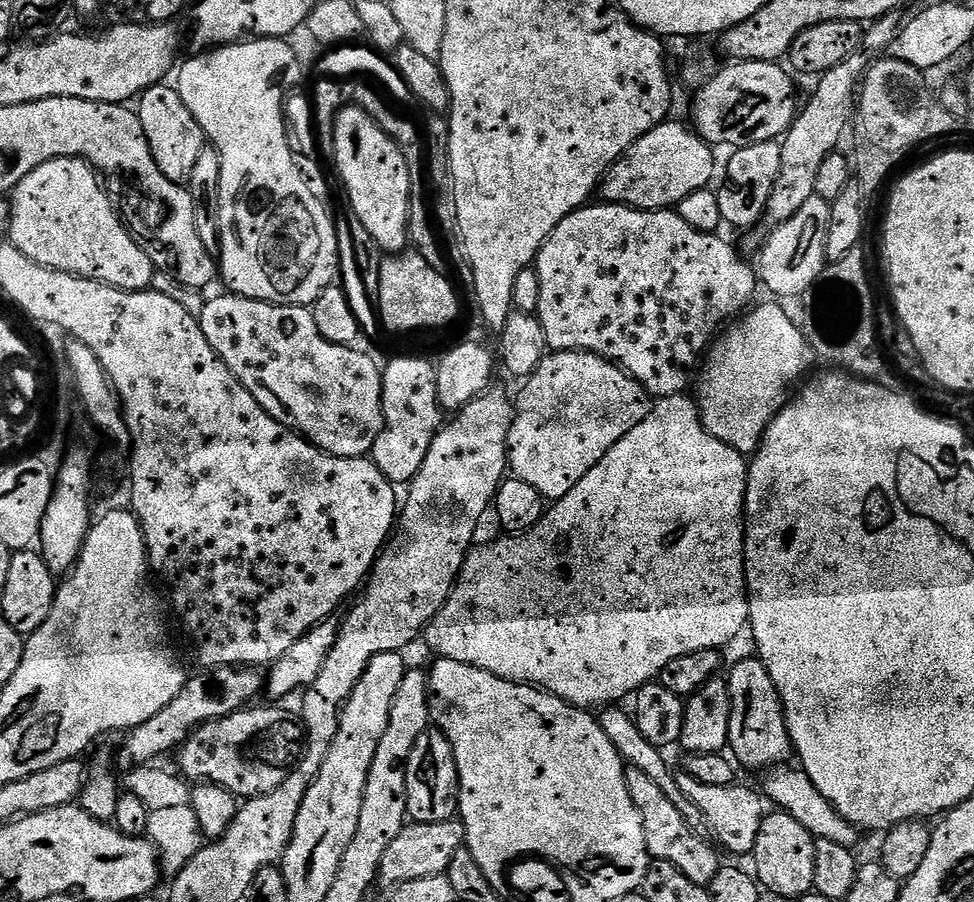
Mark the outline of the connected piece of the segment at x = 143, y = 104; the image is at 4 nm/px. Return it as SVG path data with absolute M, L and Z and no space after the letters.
M161 82L141 92L138 97L138 113L154 160L162 174L170 178L172 183L187 185L190 174L194 174L194 165L198 163L198 158L202 158L206 137L194 114L190 114L190 106L182 102L179 91L175 87L167 88L168 86Z

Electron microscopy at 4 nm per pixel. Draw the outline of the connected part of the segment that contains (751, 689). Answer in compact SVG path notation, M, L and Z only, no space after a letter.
M751 659L738 661L732 673L726 676L732 699L728 748L737 765L767 770L783 765L787 761L784 759L791 757L794 749L778 690L762 661Z

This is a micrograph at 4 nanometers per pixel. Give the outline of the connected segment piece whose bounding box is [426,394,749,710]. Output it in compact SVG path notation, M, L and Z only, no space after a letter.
M687 395L666 396L657 399L651 405L646 414L646 418L642 418L642 422L638 422L638 426L634 426L634 430L630 430L630 434L626 434L626 438L622 438L617 442L611 450L606 454L606 458L602 458L602 462L598 462L598 466L594 466L594 470L590 470L590 474L586 474L586 478L582 478L582 482L578 482L578 486L574 486L574 490L570 490L570 494L566 494L566 498L555 501L545 511L544 517L534 525L528 532L519 534L508 534L503 538L505 540L496 540L493 544L484 544L473 547L469 552L466 562L462 566L460 576L456 580L454 590L450 594L450 598L445 602L443 610L429 621L426 629L426 640L428 636L428 644L437 653L437 657L445 660L453 660L454 662L462 662L466 666L474 666L478 670L486 670L490 674L494 674L503 680L509 680L515 684L531 684L543 691L549 692L551 696L557 696L571 704L573 708L583 708L585 710L600 710L605 706L615 705L617 702L631 697L633 694L640 691L646 684L651 684L657 679L669 662L674 662L674 658L682 658L682 654L694 654L698 650L724 650L731 640L736 640L740 636L740 631L749 627L748 623L748 587L746 586L746 578L744 577L744 499L746 498L746 490L748 489L748 466L749 461L746 459L745 453L734 450L730 446L726 446L726 442L718 442L718 438L714 438L714 434L710 434L706 430L706 426L700 420L700 409L696 407L695 399L689 398Z

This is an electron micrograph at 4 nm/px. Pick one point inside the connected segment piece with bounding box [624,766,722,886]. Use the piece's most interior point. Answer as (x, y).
(669, 838)

